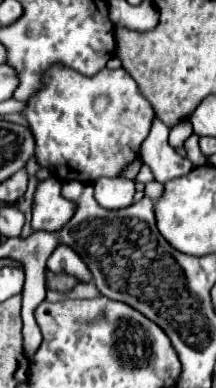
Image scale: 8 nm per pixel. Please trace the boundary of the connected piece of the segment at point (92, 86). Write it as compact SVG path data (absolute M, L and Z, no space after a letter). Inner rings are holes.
M56 65L48 71L44 89L28 99L24 117L34 133L36 159L42 167L56 165L54 177L58 181L94 183L100 177L118 177L140 155L140 143L150 131L154 111L124 69L102 69L98 75L84 77ZM100 99L104 99L104 105L96 109Z

